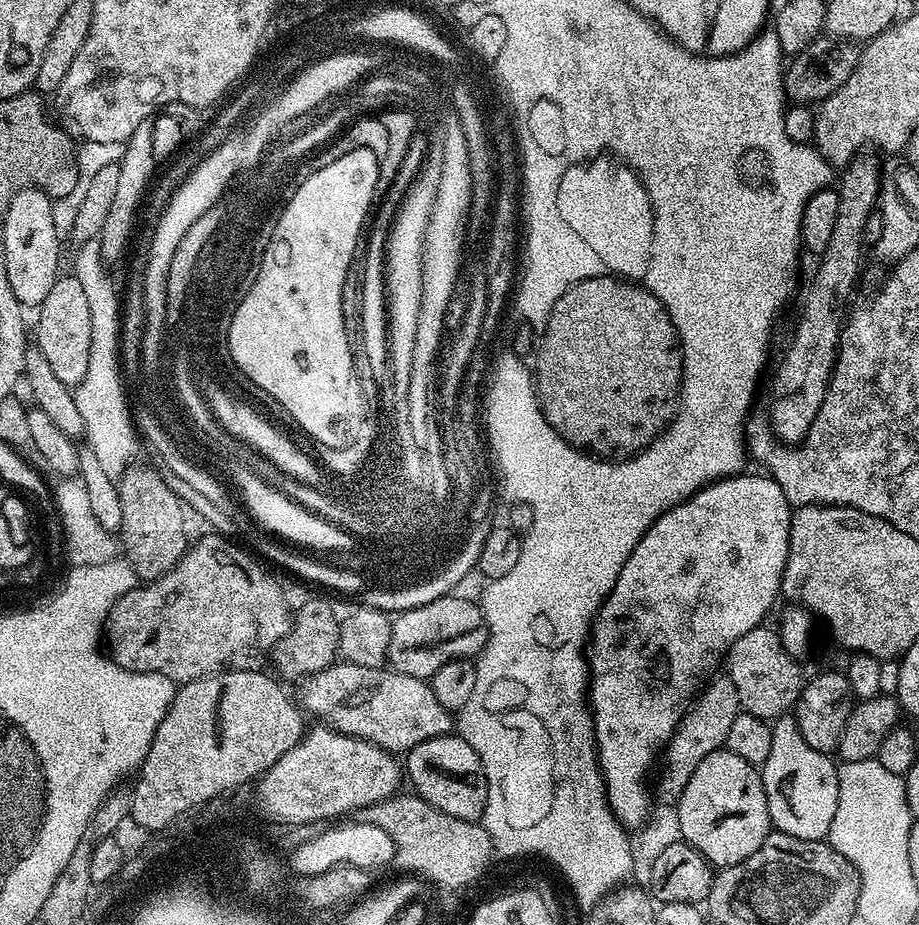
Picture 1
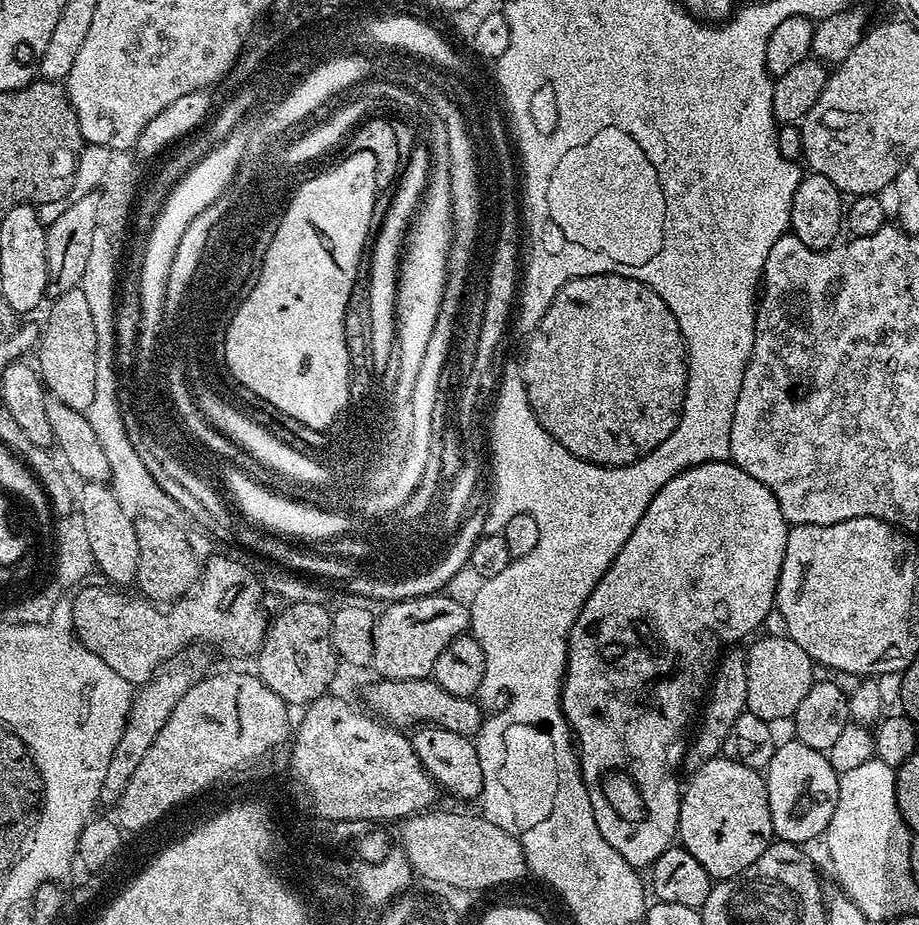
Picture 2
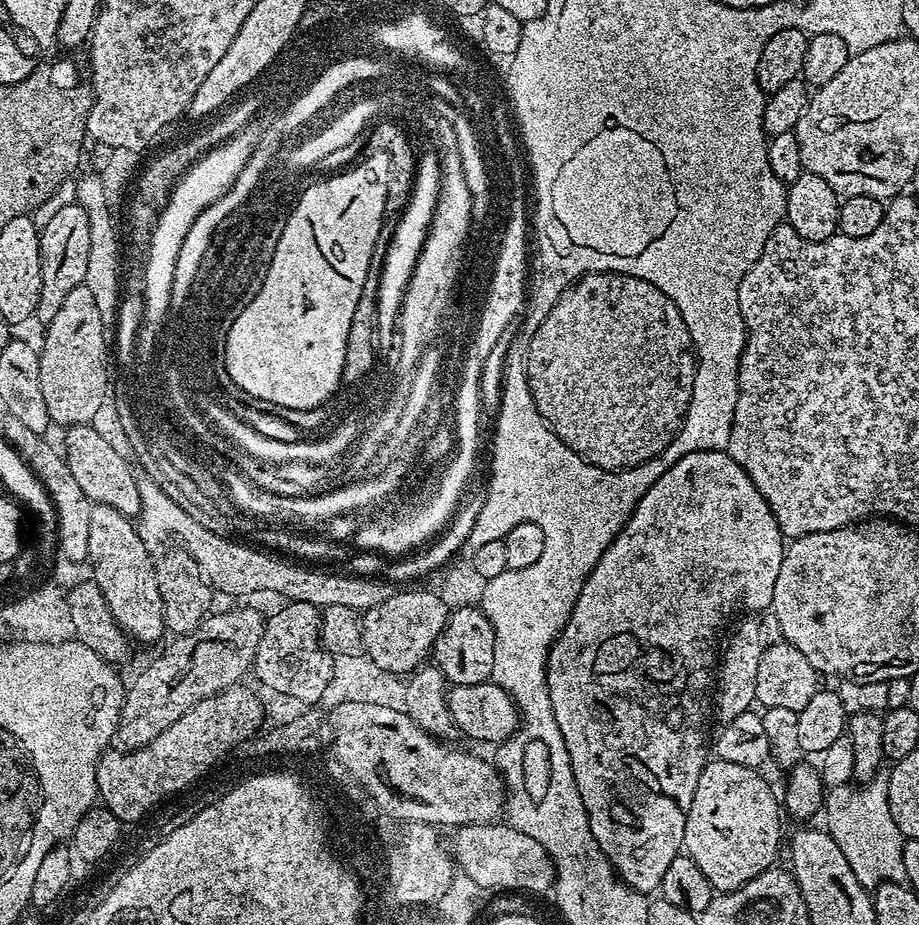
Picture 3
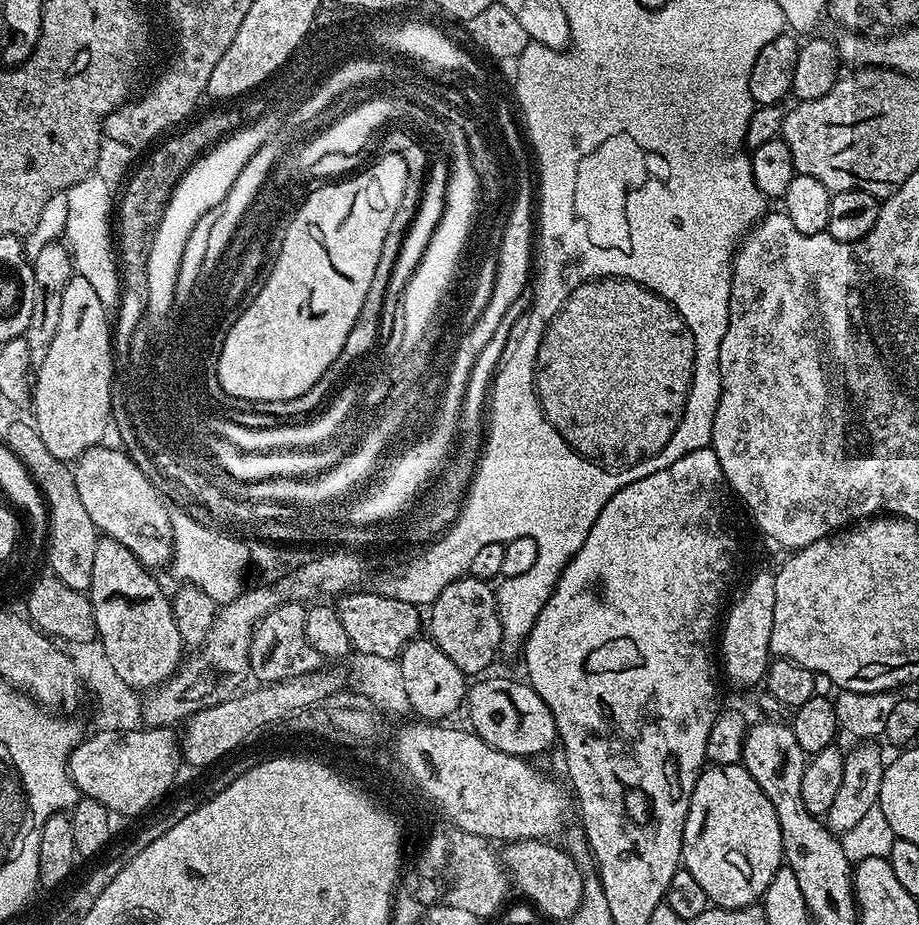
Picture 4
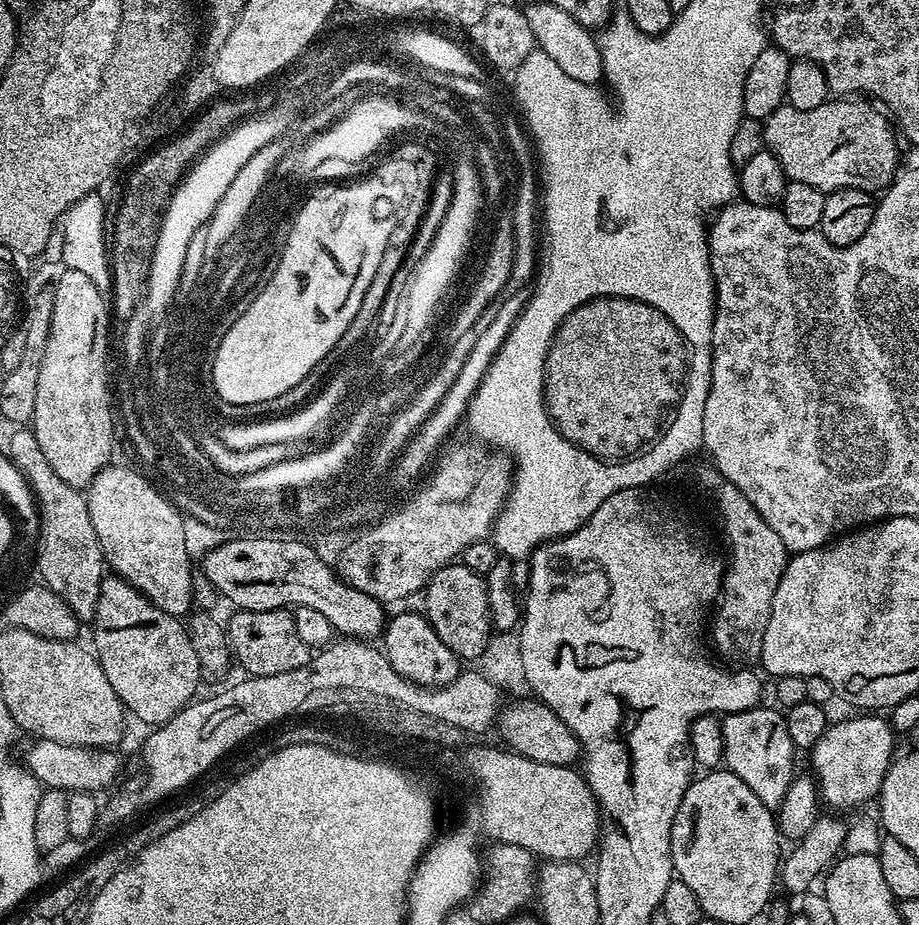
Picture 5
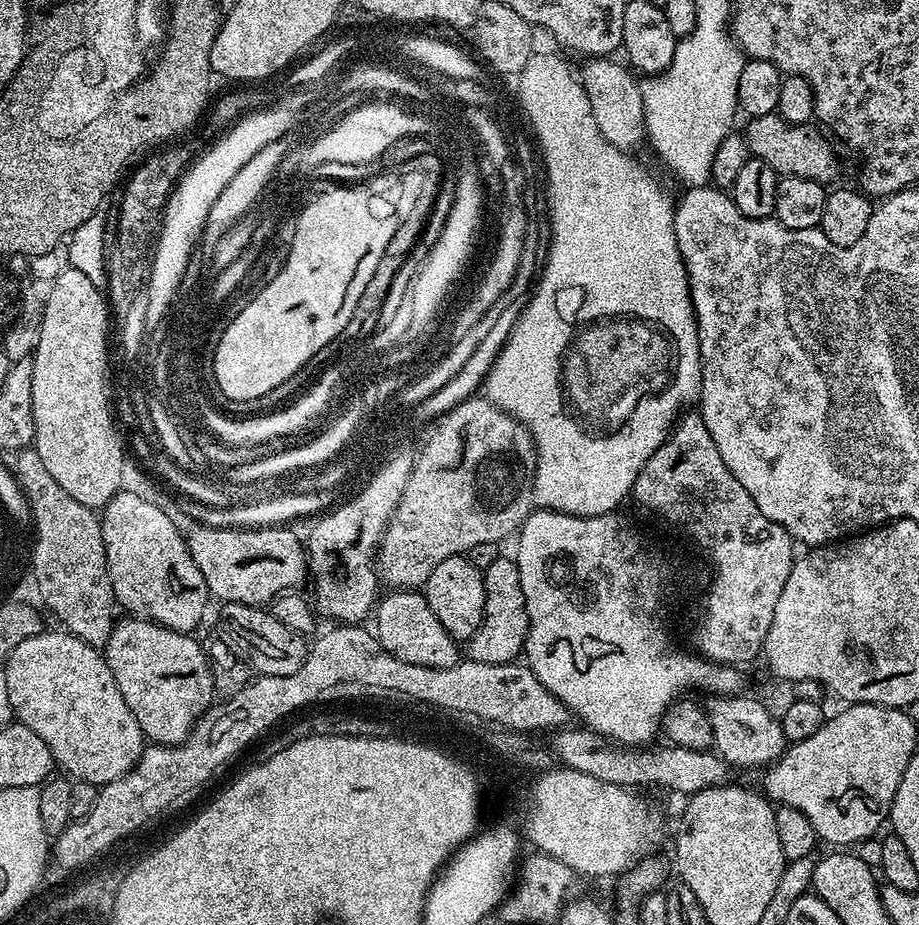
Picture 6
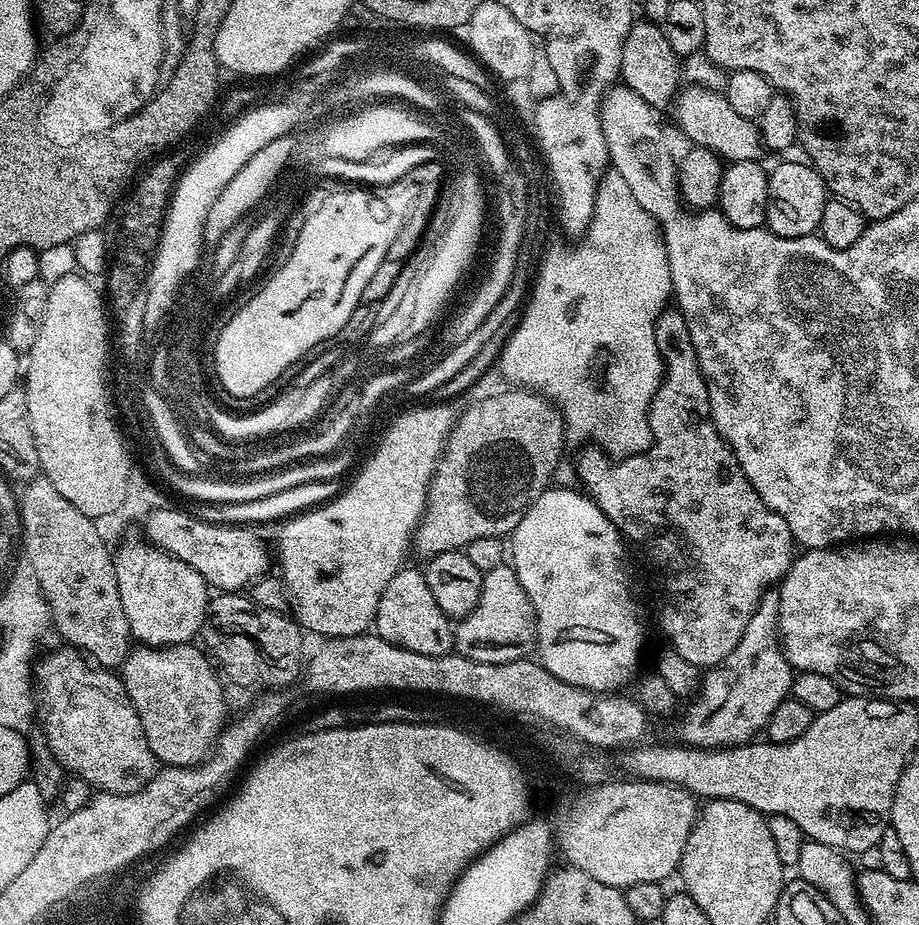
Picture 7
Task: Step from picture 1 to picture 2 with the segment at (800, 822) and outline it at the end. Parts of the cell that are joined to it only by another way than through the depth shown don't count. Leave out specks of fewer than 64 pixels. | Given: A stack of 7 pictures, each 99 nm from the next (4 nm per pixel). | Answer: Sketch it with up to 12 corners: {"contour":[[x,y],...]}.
{"contour":[[797,739],[764,769],[772,833],[802,846],[827,831],[840,780]]}

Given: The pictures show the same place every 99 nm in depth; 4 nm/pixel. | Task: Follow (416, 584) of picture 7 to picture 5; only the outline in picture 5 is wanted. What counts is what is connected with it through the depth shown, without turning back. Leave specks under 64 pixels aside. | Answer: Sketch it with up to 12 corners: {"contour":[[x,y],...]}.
{"contour":[[400,612],[385,623],[384,657],[402,678],[445,688],[460,657],[427,615]]}

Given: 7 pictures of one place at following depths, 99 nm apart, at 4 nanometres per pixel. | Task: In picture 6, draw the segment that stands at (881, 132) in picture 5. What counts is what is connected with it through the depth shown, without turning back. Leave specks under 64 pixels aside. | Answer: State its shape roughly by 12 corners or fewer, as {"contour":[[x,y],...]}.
{"contour":[[776,112],[751,117],[749,153],[780,176],[839,178],[833,141]]}

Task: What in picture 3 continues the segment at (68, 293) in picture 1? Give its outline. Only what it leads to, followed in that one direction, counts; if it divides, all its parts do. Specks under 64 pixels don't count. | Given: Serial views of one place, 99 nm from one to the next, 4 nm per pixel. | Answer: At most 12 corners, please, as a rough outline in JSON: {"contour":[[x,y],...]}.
{"contour":[[66,294],[39,345],[52,424],[89,424],[107,336],[94,294]]}

